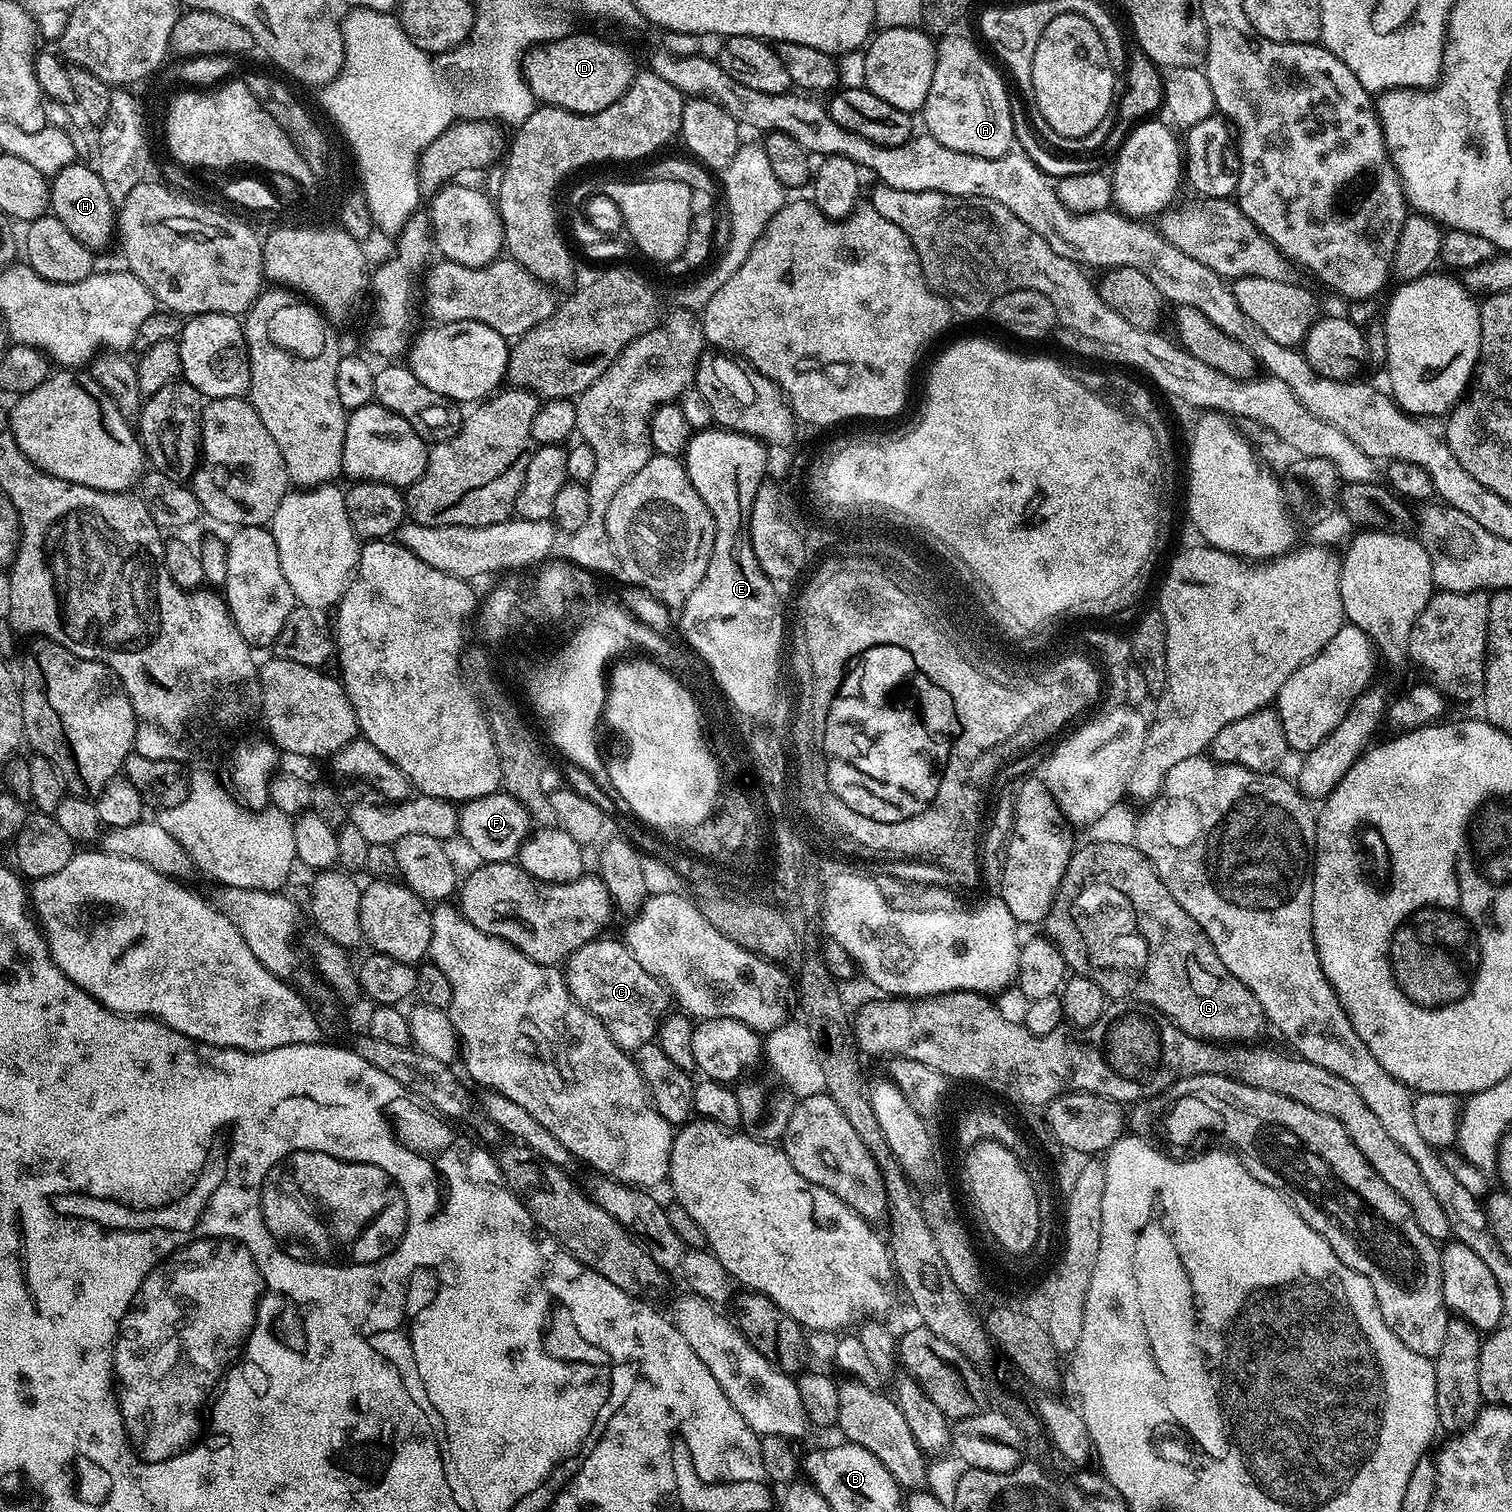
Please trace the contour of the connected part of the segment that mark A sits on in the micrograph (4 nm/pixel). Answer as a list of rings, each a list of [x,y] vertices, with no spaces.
[[[941,35],[936,45],[934,82],[930,82],[930,94],[926,94],[922,109],[927,135],[942,142],[946,150],[958,150],[978,158],[1007,156],[1014,148],[1012,112],[1008,109],[1004,84],[996,73],[997,65],[976,49],[974,41],[952,35]]]

